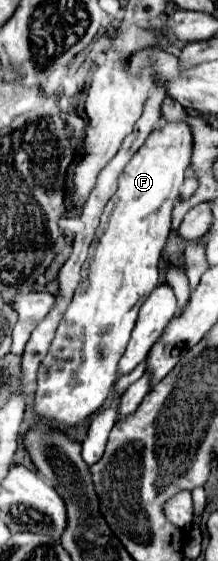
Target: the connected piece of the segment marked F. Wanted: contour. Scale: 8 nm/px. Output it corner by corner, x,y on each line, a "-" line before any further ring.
185,121
163,123
157,131
153,131
147,137
147,141
131,157
131,161
127,163
125,171
119,177
117,191
109,199
101,215
99,229
89,247
87,261
83,263
81,283
75,291
73,303
69,305
57,329
57,335
51,343
51,349
39,367
35,411
55,421
55,425
77,425
85,417
95,413
107,399
117,379
117,363
125,353
129,335
137,321
137,313
143,301
157,285
159,257
171,233
171,211
179,197
179,187
183,185
185,171
191,165
191,151
193,151
193,135
189,123

